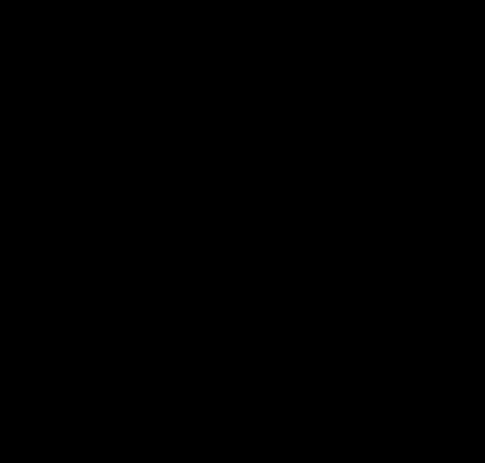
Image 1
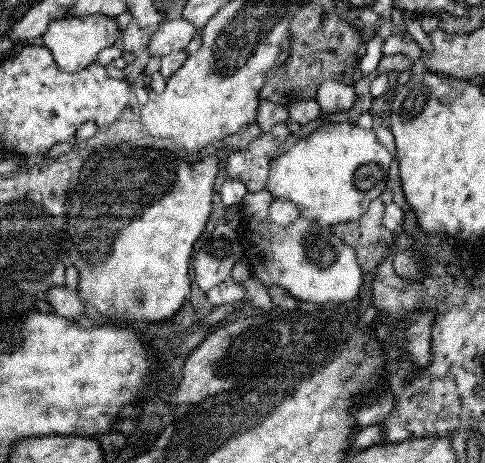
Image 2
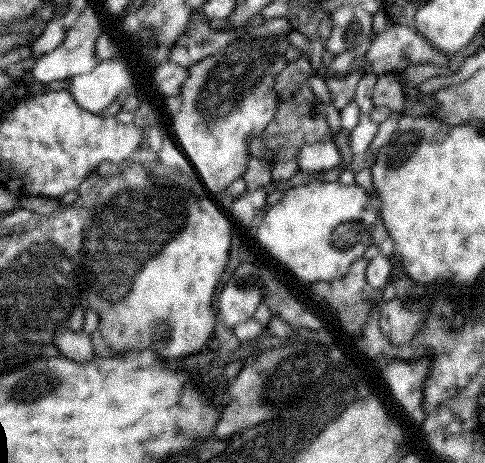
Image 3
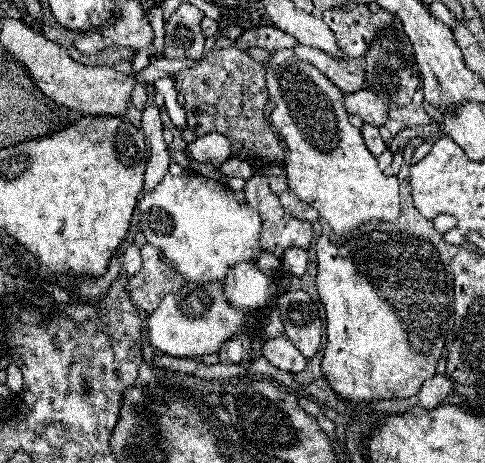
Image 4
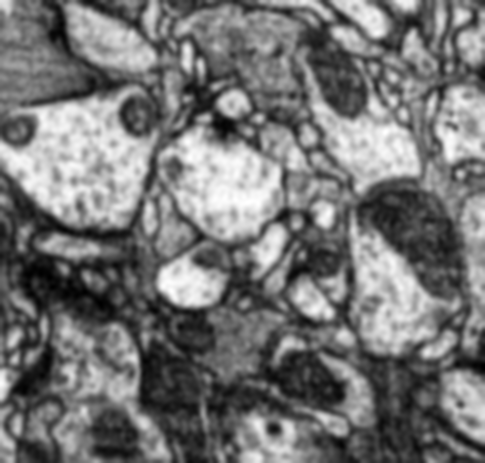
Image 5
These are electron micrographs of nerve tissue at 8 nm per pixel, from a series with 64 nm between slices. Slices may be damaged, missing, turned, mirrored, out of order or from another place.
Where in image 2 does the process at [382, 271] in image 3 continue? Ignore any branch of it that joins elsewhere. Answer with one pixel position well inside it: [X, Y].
[391, 218]

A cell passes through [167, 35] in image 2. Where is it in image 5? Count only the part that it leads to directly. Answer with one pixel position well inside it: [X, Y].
[352, 41]

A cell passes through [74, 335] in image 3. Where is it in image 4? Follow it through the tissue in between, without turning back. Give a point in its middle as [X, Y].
[434, 394]

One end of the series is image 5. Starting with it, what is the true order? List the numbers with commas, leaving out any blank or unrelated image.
5, 4, 2, 3

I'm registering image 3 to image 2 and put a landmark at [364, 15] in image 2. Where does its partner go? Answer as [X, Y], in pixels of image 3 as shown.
[346, 69]

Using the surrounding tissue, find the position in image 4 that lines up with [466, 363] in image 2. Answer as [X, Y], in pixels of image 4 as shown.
[39, 394]

